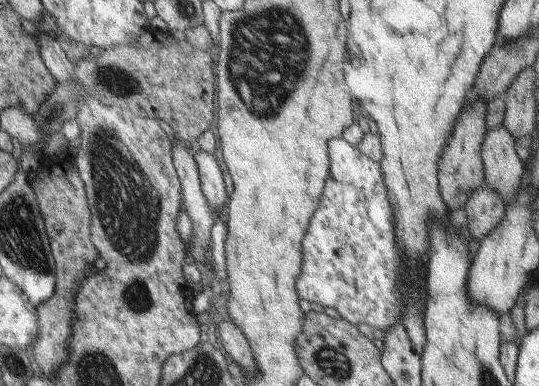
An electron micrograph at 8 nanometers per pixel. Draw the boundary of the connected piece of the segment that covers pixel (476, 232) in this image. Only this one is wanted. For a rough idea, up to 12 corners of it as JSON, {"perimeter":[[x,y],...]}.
{"perimeter":[[483,184],[466,200],[467,230],[481,242],[504,217],[498,193]]}

